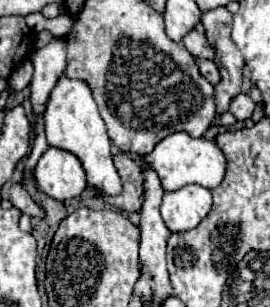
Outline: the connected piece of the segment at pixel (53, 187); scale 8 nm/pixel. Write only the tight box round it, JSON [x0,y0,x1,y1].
[33,147,85,201]

